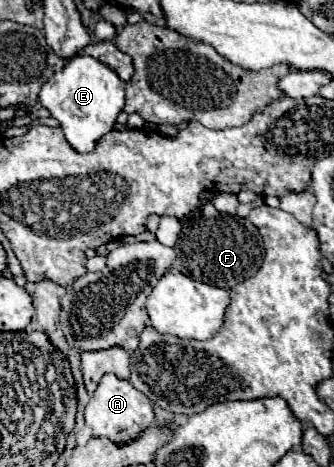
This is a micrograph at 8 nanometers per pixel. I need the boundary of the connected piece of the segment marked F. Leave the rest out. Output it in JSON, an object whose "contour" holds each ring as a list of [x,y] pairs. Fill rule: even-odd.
{"contour":[[[218,214],[212,218],[196,216],[182,222],[182,234],[174,246],[176,260],[172,262],[172,268],[184,272],[192,280],[200,280],[204,284],[228,290],[240,284],[240,280],[246,280],[248,276],[254,276],[260,270],[264,260],[262,246],[264,244],[258,228],[246,218],[228,214]]]}

